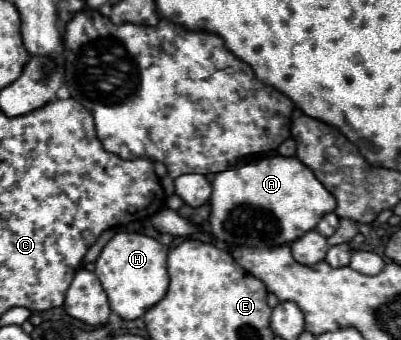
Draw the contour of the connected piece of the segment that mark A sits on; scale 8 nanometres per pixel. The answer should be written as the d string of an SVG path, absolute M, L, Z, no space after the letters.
M270 155L262 157L256 163L248 163L218 173L216 179L212 181L210 205L212 211L208 217L208 227L218 241L238 247L278 247L284 243L292 243L304 233L312 231L326 213L332 213L336 209L336 199L314 177L314 173L306 165L302 165L302 161L298 161L296 157Z

